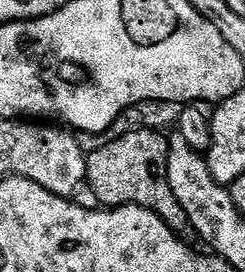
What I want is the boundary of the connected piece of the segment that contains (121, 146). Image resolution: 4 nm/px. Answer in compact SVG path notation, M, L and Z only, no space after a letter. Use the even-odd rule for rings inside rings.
M141 129L126 133L122 138L110 141L102 149L87 156L87 186L92 186L96 199L101 206L113 207L135 206L154 213L172 231L182 233L187 230L188 218L168 183L168 144L156 131Z

